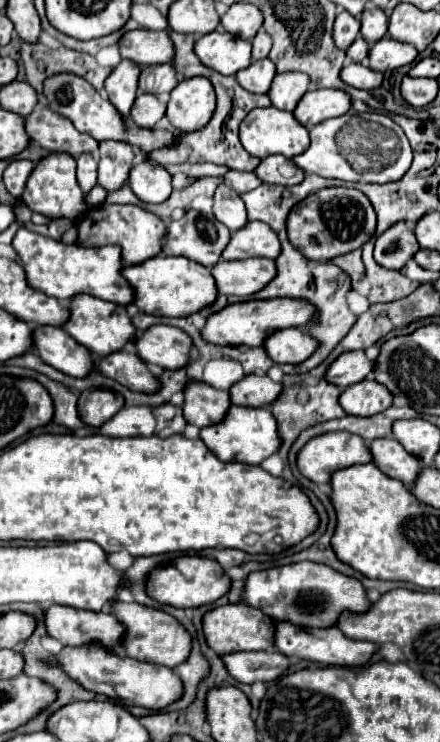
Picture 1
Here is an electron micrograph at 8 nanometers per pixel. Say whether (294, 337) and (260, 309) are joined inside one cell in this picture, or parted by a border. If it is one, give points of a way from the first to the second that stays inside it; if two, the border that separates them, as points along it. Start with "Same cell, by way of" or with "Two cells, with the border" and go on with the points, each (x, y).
Two cells, with the border (263, 346), (264, 339), (268, 338), (268, 336), (270, 336), (270, 334), (273, 334), (276, 330), (291, 327), (304, 329)

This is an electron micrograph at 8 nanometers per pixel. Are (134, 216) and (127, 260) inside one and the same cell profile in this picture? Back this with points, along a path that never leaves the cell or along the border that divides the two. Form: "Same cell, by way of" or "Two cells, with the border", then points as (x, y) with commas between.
Same cell, by way of (140, 240)

